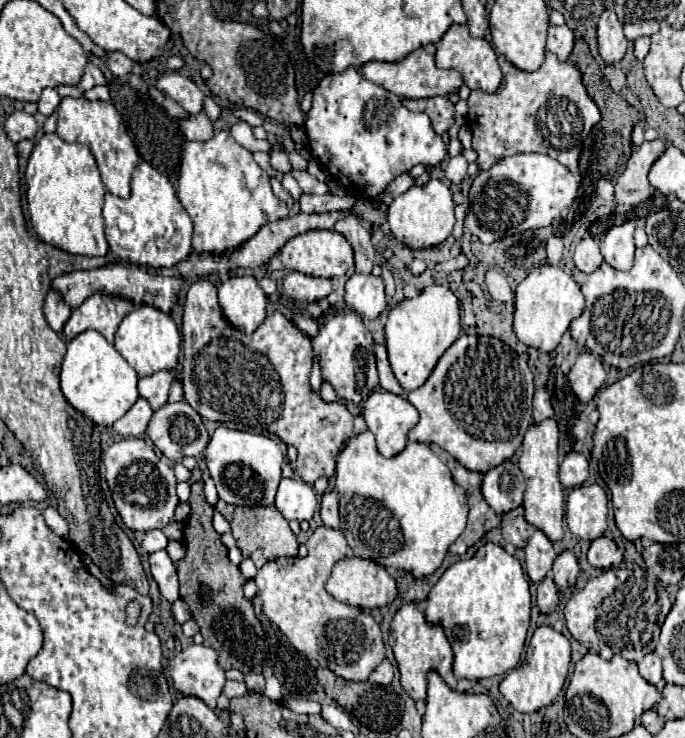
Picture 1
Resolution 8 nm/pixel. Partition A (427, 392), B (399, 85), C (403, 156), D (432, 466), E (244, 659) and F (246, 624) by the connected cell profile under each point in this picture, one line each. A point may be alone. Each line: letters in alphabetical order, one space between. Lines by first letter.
A
B
C
D
E F

